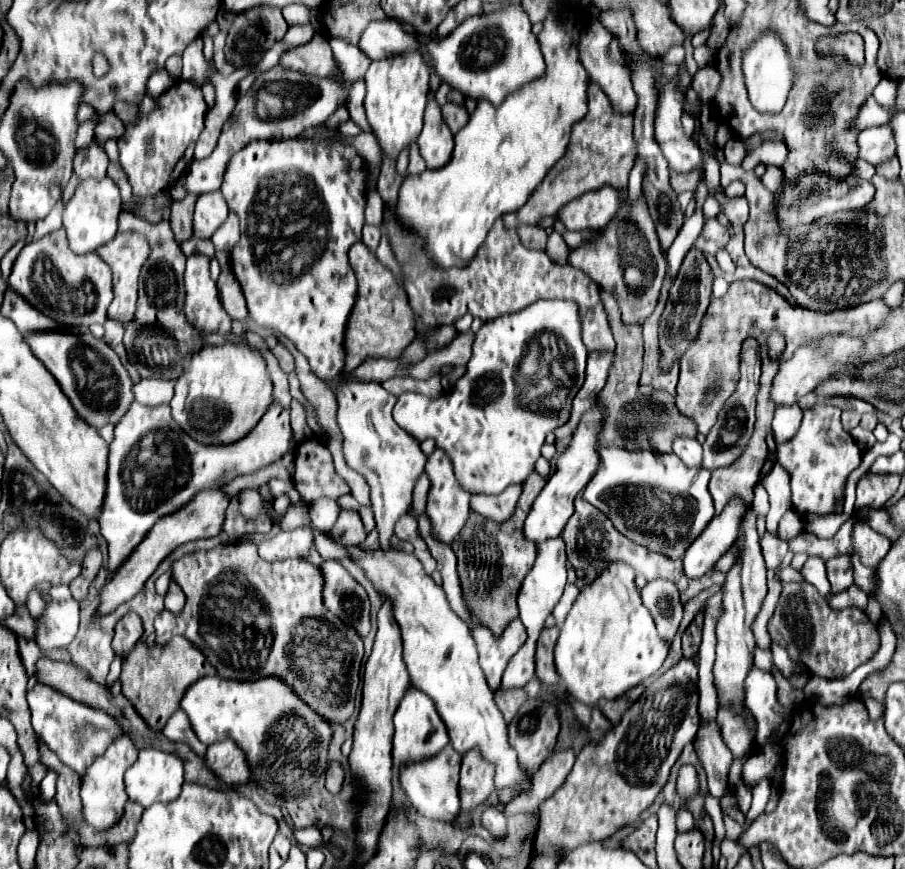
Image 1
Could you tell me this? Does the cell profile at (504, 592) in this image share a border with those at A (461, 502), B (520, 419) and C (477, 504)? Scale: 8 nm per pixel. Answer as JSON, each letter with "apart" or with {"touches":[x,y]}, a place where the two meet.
{"A":{"touches":[461,528]},"B":{"touches":[527,477]},"C":{"touches":[494,519]}}

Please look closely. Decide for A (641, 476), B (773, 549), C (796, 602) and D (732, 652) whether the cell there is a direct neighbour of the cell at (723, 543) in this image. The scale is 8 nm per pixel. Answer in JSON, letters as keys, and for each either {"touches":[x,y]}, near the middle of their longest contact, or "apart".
{"A":{"touches":[697,536]},"B":"apart","C":"apart","D":{"touches":[738,525]}}

